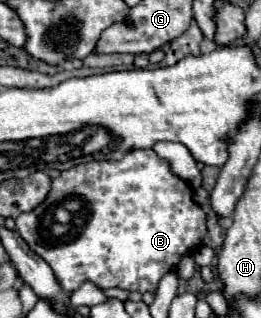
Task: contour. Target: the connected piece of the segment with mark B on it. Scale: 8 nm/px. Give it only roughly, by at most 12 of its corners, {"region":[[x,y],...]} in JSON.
{"region":[[153,149],[75,165],[17,233],[73,293],[155,293],[207,235]]}

